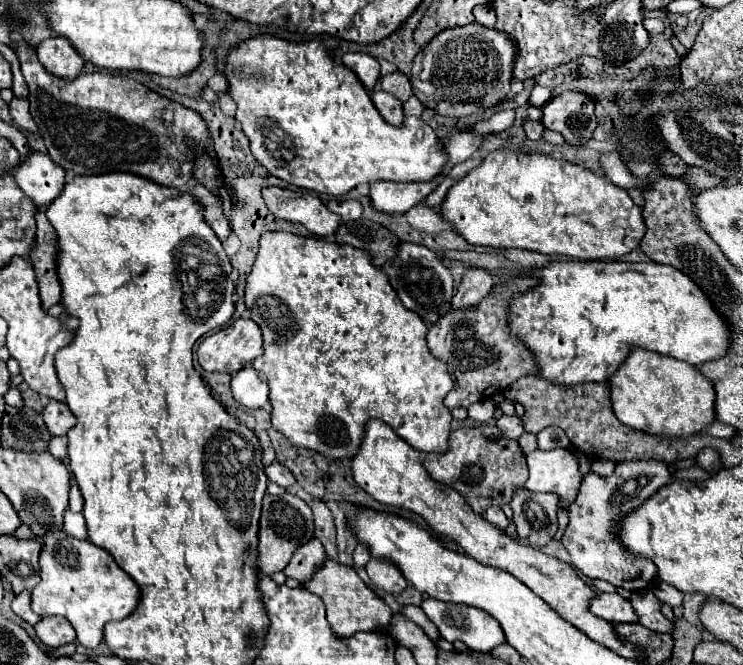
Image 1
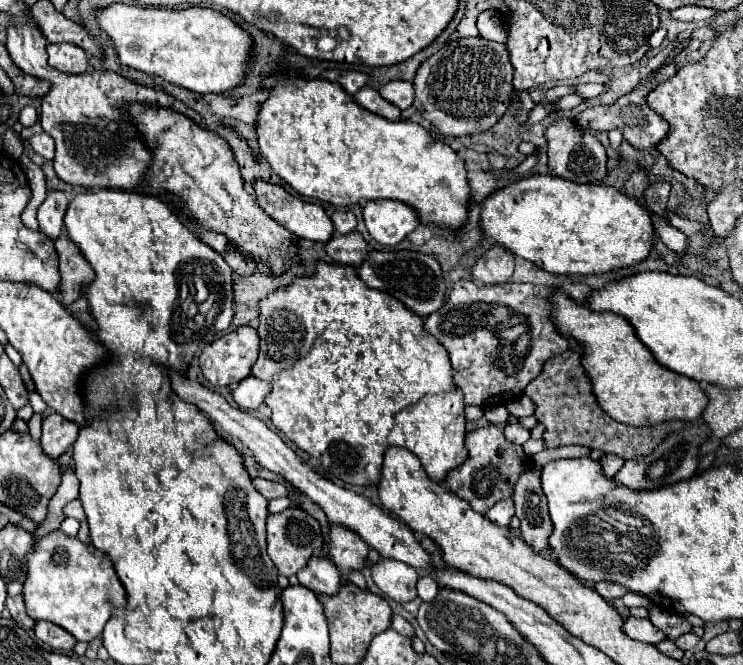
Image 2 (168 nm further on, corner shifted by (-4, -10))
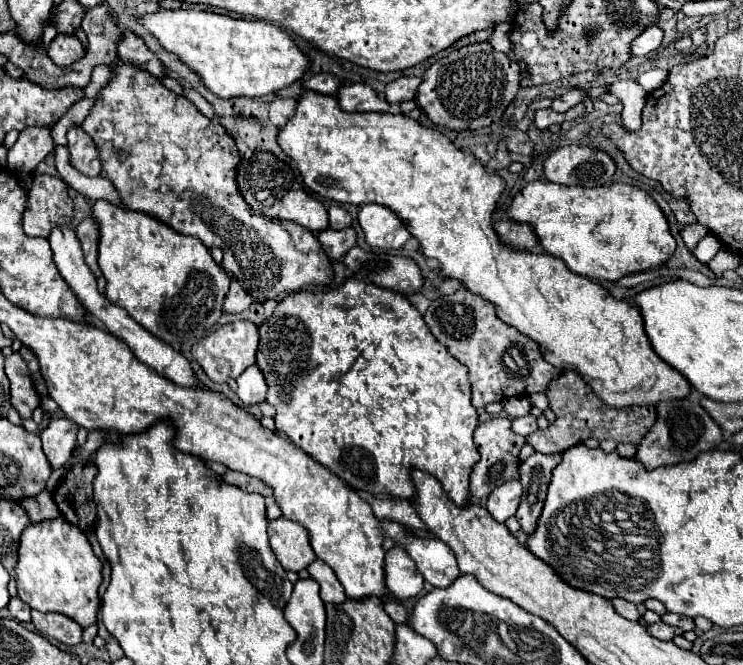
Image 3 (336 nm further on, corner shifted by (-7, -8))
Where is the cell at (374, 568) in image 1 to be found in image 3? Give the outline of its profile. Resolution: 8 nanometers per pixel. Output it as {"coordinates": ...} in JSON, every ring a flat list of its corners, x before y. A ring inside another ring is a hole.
{"coordinates":[[395,545,385,555,385,583,397,599,415,597,423,589,423,575,417,571,415,561,401,545]]}

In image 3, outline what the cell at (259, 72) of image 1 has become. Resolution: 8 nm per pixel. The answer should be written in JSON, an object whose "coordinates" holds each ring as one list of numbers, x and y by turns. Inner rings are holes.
{"coordinates":[[305,91,303,97,299,99,297,103,297,109,295,109,295,115,287,121,285,127,281,127,279,131,279,145,281,149,297,163,301,175,303,175,303,181,305,185,319,193,321,197,325,199,333,199,333,201,339,201,339,203,351,203,351,205,367,205,367,203,379,203,387,209,391,209,401,221,403,225,407,227,407,231,411,233,411,237,415,237,419,241,419,247,421,247,421,253,429,259,437,259,439,261,439,275,441,277,449,277,449,279,457,279,459,283,463,283,463,289,475,293,475,295,481,295,483,299,491,301,495,305,495,315,515,327,519,333,527,335,529,339,533,339,535,343,539,343,539,349,541,349,541,355,547,363,551,363,553,367,557,369,569,369,569,371,577,371,577,375,583,377,583,381,587,381,591,385,591,389,611,407,627,407,627,405,657,405,659,401,673,401,673,399,683,399,689,395,691,391,691,385,689,381,679,373,675,371,671,365,667,365,659,355,653,353,653,347,647,339,647,333,643,329,643,319,641,319,641,313,639,313,639,307,633,305,633,303,627,303,623,299,615,299,611,297,611,293,607,289,603,289,599,283,587,279,587,277,581,277,581,275,575,275,567,269,567,265,559,259,559,257,553,257,553,255,547,255,547,253,541,253,541,255,535,255,535,253,529,253,525,249,513,249,509,245,503,245,503,241,499,239,499,235,495,233,493,229,493,211,497,207,497,201,501,197,501,193,505,191,505,179,499,177,497,173,489,173,481,161,473,155,465,155,463,151,459,151,445,135,441,135,439,131,435,129,429,129,429,127,423,127,419,125,417,121,413,121,411,117,405,117,405,115,391,115,391,113,345,113,339,109,339,103,335,97,329,97,329,95,317,95,317,93,311,93,311,91]]}

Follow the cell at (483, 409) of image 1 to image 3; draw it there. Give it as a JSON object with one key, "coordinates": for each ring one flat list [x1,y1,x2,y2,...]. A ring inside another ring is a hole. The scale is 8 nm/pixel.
{"coordinates":[[513,397,513,399,503,401,503,405,505,405,505,415,509,415,511,419,521,417,521,415,527,415,531,411,529,397]]}

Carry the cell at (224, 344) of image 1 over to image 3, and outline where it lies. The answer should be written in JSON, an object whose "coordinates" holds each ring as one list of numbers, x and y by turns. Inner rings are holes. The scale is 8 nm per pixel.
{"coordinates":[[233,321,233,323,219,327,217,331,207,335,199,343,195,343,191,347,191,355,203,367,203,371,207,373,211,381,229,383,229,381,235,381,249,365,255,363,257,345,259,345,257,327,251,321]]}

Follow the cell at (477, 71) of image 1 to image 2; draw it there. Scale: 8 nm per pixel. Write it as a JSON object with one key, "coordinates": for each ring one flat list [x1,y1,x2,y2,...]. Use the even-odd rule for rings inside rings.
{"coordinates":[[468,37,446,43,416,71,414,107,444,135,472,135,490,129,508,109,512,95,510,55,504,43,484,37]]}

